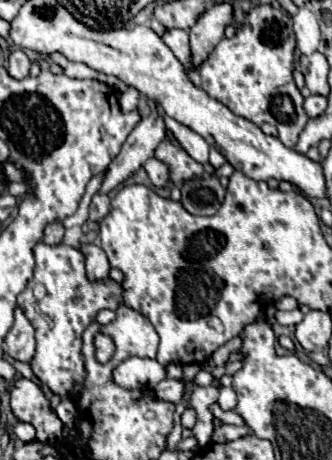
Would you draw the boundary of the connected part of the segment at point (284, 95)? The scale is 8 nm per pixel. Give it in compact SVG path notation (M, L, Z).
M270 4L256 6L248 14L246 24L236 32L236 36L230 40L224 38L214 48L214 52L198 66L192 66L188 35L188 31L170 28L162 36L164 44L184 64L188 78L196 86L204 88L208 96L230 108L236 116L242 116L254 122L256 126L264 122L276 126L282 144L294 148L300 132L308 122L308 116L302 108L304 98L292 78L292 62L296 48L296 38L292 36L292 16L284 10L272 8Z

